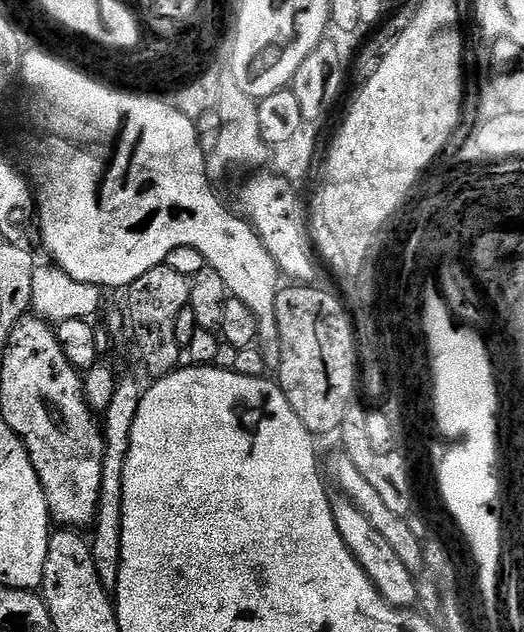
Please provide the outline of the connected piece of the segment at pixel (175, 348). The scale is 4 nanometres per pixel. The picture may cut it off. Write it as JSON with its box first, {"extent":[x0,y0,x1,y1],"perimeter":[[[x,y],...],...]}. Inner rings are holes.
{"extent":[128,265,190,377],"perimeter":[[[165,265],[153,267],[152,269],[148,269],[148,273],[144,273],[144,277],[140,277],[136,282],[130,284],[128,294],[130,294],[130,315],[128,311],[128,319],[129,322],[130,319],[134,322],[134,339],[138,342],[138,355],[142,358],[142,363],[146,366],[147,373],[154,375],[150,377],[161,377],[163,375],[170,375],[174,371],[179,370],[180,364],[183,362],[181,359],[184,359],[184,348],[176,341],[176,319],[180,315],[182,309],[190,306],[190,276],[184,273],[176,273],[176,269],[172,269]]]}

